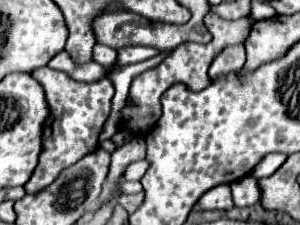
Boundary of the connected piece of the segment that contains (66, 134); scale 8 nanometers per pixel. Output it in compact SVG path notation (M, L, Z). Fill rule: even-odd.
M40 67L32 71L34 79L40 81L40 85L46 91L50 115L44 123L44 149L40 153L38 167L34 169L32 177L24 185L26 193L34 195L40 189L46 189L50 183L56 181L56 177L68 169L70 165L78 163L82 157L92 153L96 147L100 147L98 137L102 133L102 127L112 111L112 97L114 97L114 85L108 79L100 79L96 83L80 83L68 77L62 71L54 71L50 67Z

